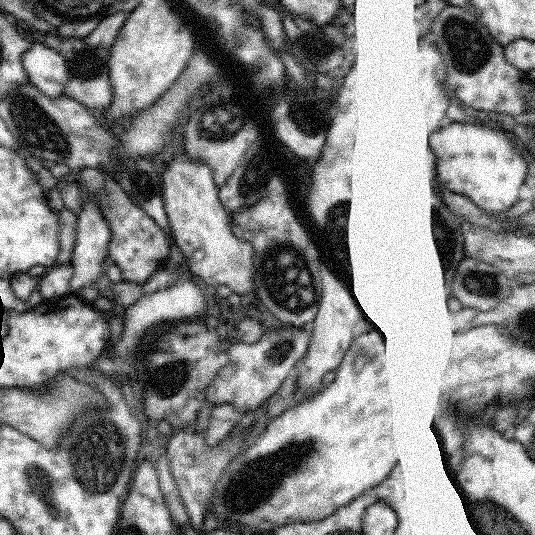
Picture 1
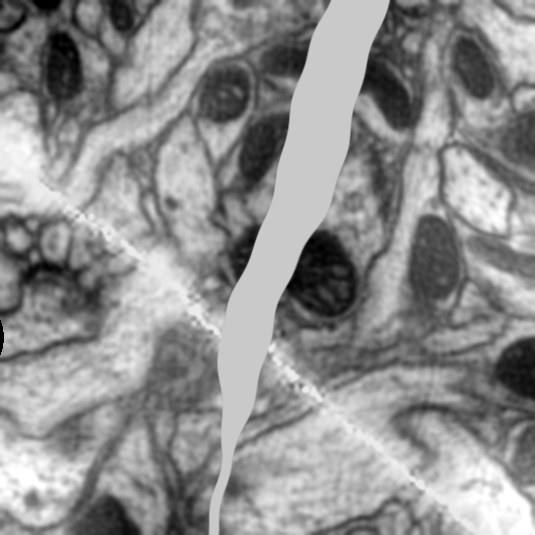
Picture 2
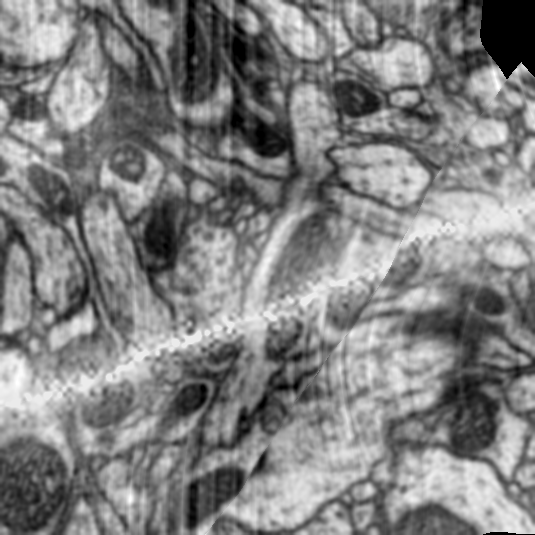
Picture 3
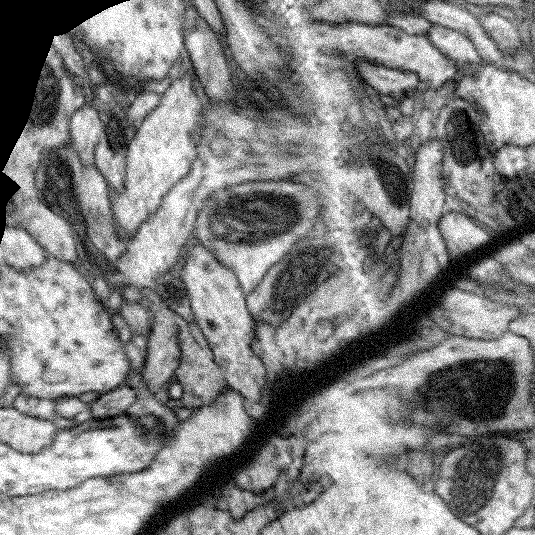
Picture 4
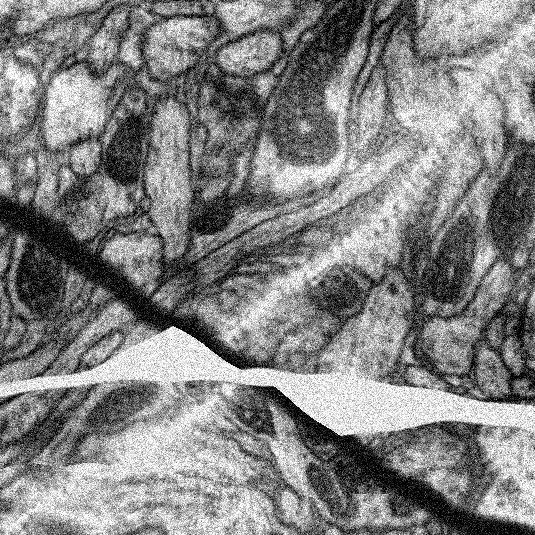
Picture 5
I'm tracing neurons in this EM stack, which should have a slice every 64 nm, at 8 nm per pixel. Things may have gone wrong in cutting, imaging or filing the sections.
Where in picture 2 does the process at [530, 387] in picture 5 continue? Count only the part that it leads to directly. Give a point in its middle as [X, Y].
[54, 246]

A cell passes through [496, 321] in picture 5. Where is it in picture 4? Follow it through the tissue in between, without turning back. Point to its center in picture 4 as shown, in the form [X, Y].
[136, 317]

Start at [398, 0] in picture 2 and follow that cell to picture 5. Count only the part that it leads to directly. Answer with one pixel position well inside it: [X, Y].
[254, 53]

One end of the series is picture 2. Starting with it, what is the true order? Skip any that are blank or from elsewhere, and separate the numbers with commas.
2, 4, 1, 3, 5

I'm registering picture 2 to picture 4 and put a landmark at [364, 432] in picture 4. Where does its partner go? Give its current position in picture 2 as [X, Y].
[449, 395]

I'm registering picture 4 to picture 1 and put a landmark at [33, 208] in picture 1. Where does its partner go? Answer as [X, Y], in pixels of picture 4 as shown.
[96, 344]

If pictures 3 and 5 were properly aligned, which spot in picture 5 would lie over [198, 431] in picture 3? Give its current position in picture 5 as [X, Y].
[310, 508]

